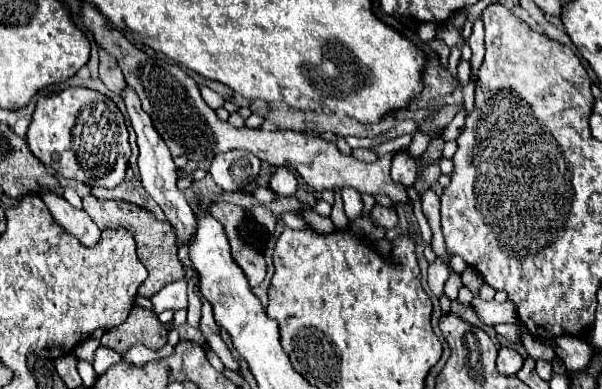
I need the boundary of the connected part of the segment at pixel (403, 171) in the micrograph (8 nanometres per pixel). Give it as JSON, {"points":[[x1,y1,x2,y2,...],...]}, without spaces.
{"points":[[398,152,392,160,390,175,391,178,405,187,413,186,418,174,414,156,408,152]]}

